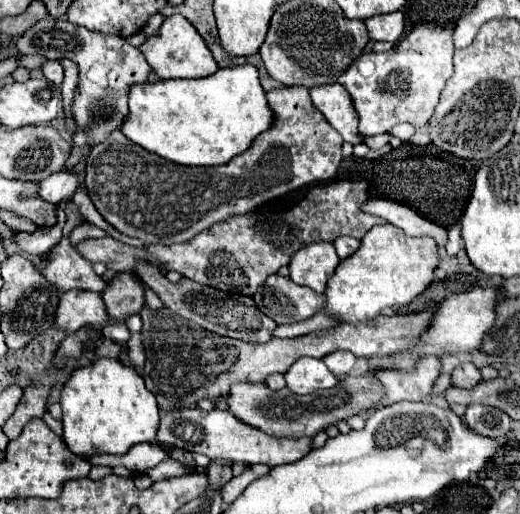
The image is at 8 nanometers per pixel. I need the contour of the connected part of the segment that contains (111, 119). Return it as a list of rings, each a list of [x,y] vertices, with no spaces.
[[[42,19],[34,25],[34,29],[28,29],[18,39],[16,47],[24,55],[38,53],[46,59],[72,59],[74,63],[78,63],[80,83],[72,105],[72,115],[78,123],[74,145],[78,147],[82,147],[86,141],[90,141],[92,145],[102,143],[110,131],[120,127],[122,119],[128,115],[128,87],[132,83],[144,83],[150,73],[150,65],[146,63],[144,55],[126,39],[106,37],[64,19]]]

